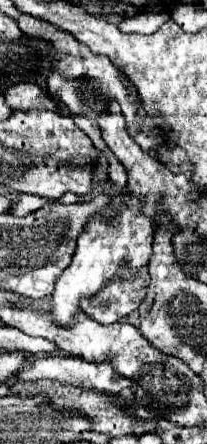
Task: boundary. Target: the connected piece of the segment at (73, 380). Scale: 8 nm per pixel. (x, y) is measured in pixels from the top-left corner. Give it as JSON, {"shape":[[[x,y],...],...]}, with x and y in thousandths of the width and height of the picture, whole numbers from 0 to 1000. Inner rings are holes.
{"shape":[[[217,802],[169,806],[140,833],[92,842],[101,856],[275,856],[391,874],[469,874],[536,887],[575,887],[633,874],[633,856],[565,842],[527,811],[420,815],[391,802]]]}

